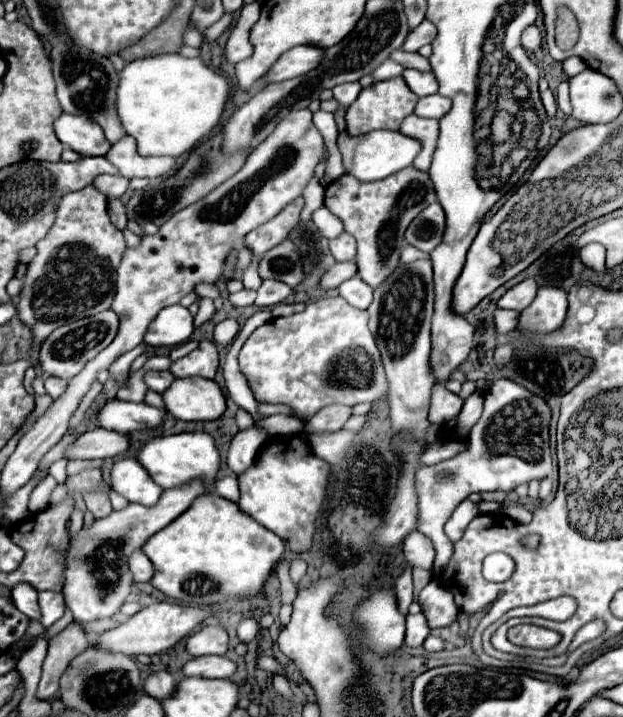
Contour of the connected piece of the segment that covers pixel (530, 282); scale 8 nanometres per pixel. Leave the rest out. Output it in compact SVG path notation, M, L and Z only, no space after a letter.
M525 279L525 281L517 283L515 287L511 287L511 289L497 301L497 307L523 311L527 305L531 305L531 301L535 299L535 293L537 293L537 283L535 283L535 279Z

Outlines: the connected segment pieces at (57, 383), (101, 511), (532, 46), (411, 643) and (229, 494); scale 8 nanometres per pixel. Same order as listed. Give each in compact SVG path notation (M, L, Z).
M49 377L49 379L45 381L45 389L47 389L47 393L49 393L53 399L57 399L57 397L63 395L63 391L67 389L67 381L65 381L65 379L59 379L59 377Z
M91 491L85 495L85 505L87 509L95 515L95 517L103 517L103 515L109 515L111 513L111 503L109 503L109 497L107 493L103 491Z
M531 25L531 27L527 27L527 29L523 31L523 37L521 37L521 41L523 41L523 47L525 47L527 51L531 51L531 53L535 53L535 51L541 51L543 33L541 33L541 29L539 29L539 27Z
M421 613L419 615L407 615L404 643L409 647L419 647L427 639L429 631L431 629L427 627L425 617Z
M231 475L231 477L223 477L223 479L217 479L217 481L215 481L215 493L235 503L235 501L239 499L237 477L235 477L235 475Z

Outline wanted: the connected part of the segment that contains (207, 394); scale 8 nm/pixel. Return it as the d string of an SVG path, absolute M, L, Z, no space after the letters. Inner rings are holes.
M175 379L163 393L165 409L183 421L215 421L225 413L225 395L211 379Z

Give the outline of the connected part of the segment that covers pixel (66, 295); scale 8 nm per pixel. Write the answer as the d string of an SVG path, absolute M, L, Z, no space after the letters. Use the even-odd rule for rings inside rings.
M93 185L61 197L57 221L49 235L37 243L37 255L29 263L23 291L17 303L19 319L31 327L35 343L43 341L63 321L81 319L111 307L115 295L115 271L127 249L123 233L107 215L107 197Z

